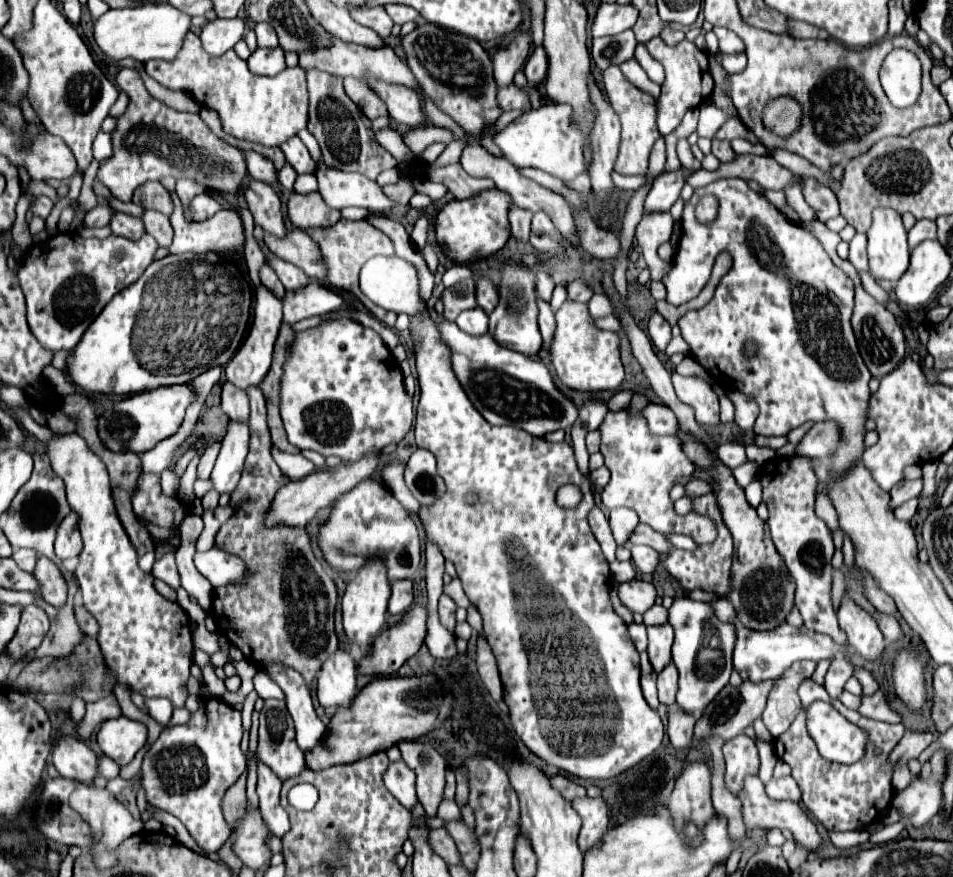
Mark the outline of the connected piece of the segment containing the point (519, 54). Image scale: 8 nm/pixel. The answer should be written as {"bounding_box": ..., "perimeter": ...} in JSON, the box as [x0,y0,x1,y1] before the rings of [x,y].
{"bounding_box":[492,32,532,86],"perimeter":[[[518,32],[508,46],[499,49],[492,57],[494,62],[494,76],[498,86],[504,86],[512,82],[514,74],[524,66],[524,60],[528,58],[532,50],[532,34],[530,32]]]}

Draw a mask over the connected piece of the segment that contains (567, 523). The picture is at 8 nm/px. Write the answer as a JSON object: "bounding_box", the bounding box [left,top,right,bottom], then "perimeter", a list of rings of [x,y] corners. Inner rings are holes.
{"bounding_box":[360,256,664,780],"perimeter":[[[374,256],[372,260],[368,260],[364,264],[364,268],[360,272],[360,288],[380,308],[390,308],[396,314],[408,314],[408,318],[410,318],[408,330],[410,330],[412,338],[416,338],[414,340],[414,352],[416,352],[416,368],[418,368],[418,380],[420,380],[420,404],[416,410],[416,444],[418,444],[418,448],[426,448],[436,456],[438,474],[442,476],[442,480],[446,484],[446,492],[432,506],[420,506],[420,520],[422,520],[422,526],[426,532],[426,540],[434,542],[440,548],[442,556],[454,564],[466,596],[470,598],[470,602],[478,608],[478,612],[484,618],[484,634],[488,636],[488,644],[490,644],[490,648],[496,656],[496,662],[498,662],[498,672],[500,672],[500,680],[502,680],[502,688],[504,688],[504,702],[508,706],[514,732],[538,758],[542,758],[544,762],[548,762],[552,766],[558,766],[560,770],[564,770],[568,774],[574,774],[580,778],[592,778],[592,780],[614,778],[616,774],[632,768],[632,764],[638,764],[644,756],[650,756],[662,744],[664,728],[662,728],[662,720],[660,720],[658,712],[652,710],[642,696],[638,652],[636,652],[636,648],[628,636],[628,628],[626,628],[624,620],[614,612],[612,602],[610,602],[608,562],[604,560],[604,554],[600,552],[600,544],[592,536],[592,530],[588,528],[588,520],[586,520],[588,510],[594,506],[594,492],[592,492],[590,480],[580,474],[580,470],[576,466],[574,450],[568,442],[556,444],[556,442],[548,442],[546,438],[536,438],[536,436],[532,436],[520,428],[492,426],[480,416],[480,412],[472,406],[464,388],[460,386],[456,372],[452,370],[452,362],[450,362],[452,352],[450,352],[448,344],[442,340],[438,324],[432,320],[430,310],[420,296],[420,278],[418,278],[418,270],[412,262],[398,258],[398,256],[388,256],[388,258],[386,256]],[[566,482],[578,484],[582,494],[584,494],[578,510],[562,510],[554,502],[556,490],[560,488],[560,484],[566,484]],[[468,494],[476,494],[478,500],[474,504],[468,504],[466,502]]]}

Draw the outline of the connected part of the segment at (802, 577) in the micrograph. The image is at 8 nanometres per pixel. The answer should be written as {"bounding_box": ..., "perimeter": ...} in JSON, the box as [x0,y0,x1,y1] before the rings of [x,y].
{"bounding_box":[760,458,847,644],"perimeter":[[[776,458],[760,470],[760,482],[764,486],[764,502],[770,510],[768,526],[776,550],[786,562],[792,578],[796,580],[796,608],[804,618],[804,626],[822,634],[830,634],[836,643],[846,644],[847,636],[840,630],[836,612],[832,608],[830,588],[832,588],[832,554],[834,542],[824,520],[816,518],[816,474],[806,458]]]}

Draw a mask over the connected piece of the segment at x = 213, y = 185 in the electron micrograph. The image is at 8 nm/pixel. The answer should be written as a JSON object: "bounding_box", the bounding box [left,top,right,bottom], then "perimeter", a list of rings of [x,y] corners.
{"bounding_box":[98,68,248,202],"perimeter":[[[122,68],[116,82],[120,90],[128,92],[130,104],[128,110],[120,116],[116,130],[112,132],[114,152],[102,162],[98,178],[118,200],[130,202],[138,186],[150,180],[160,180],[162,176],[174,176],[176,180],[190,178],[222,194],[242,192],[242,188],[246,186],[244,176],[248,178],[242,150],[226,144],[216,134],[212,134],[212,130],[204,124],[204,120],[200,120],[198,114],[178,112],[152,98],[138,70]]]}

